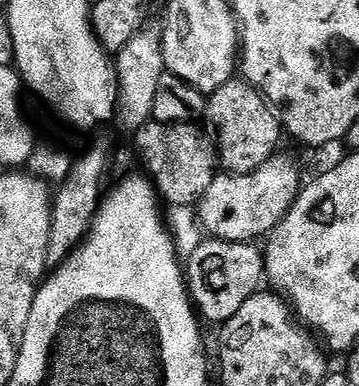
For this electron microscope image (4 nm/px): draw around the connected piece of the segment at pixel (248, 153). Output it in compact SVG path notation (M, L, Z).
M241 77L230 79L220 89L209 92L204 119L210 122L208 131L223 172L247 175L279 154L278 142L284 139L281 118L265 96Z

